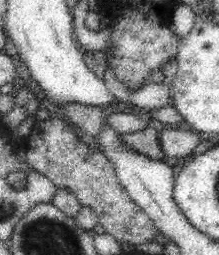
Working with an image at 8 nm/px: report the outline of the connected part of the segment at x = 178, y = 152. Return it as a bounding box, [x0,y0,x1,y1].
[158,126,203,159]

